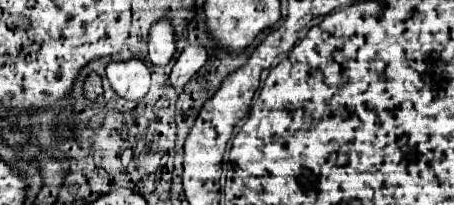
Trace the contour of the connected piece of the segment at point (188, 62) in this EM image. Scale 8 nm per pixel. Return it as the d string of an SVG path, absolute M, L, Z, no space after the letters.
M186 46L176 58L176 64L172 68L172 74L170 74L172 88L180 92L188 84L188 80L204 66L204 62L206 62L204 46Z

